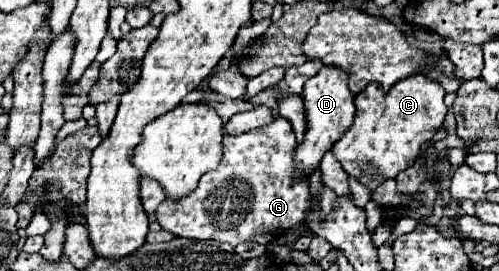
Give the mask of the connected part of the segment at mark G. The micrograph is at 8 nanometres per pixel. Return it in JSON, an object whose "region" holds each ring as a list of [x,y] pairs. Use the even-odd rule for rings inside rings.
{"region":[[[281,116],[257,130],[225,136],[219,168],[207,172],[199,186],[181,200],[163,200],[155,212],[157,222],[163,230],[183,238],[219,240],[231,246],[239,242],[273,242],[279,234],[301,224],[305,210],[309,210],[309,182],[293,180],[295,146],[295,132]]]}

